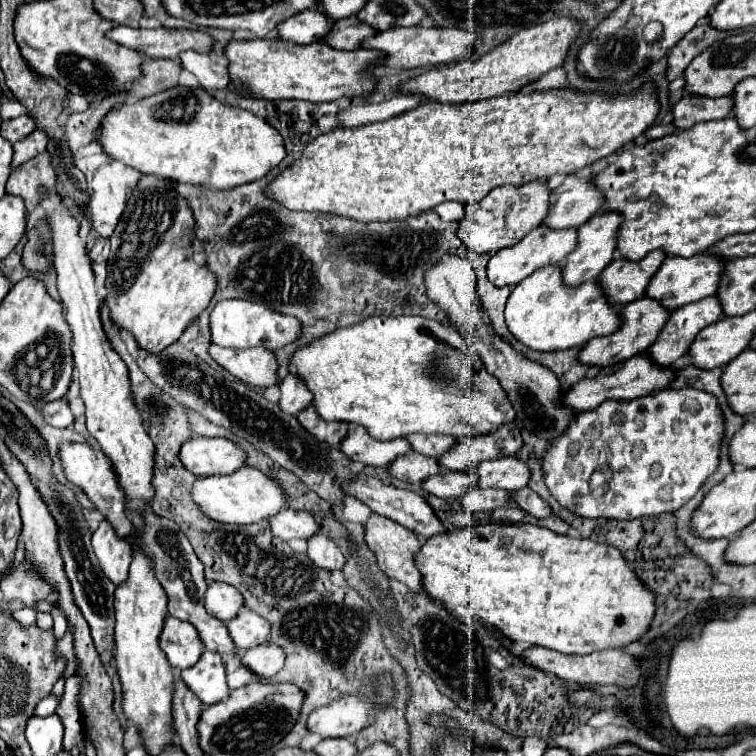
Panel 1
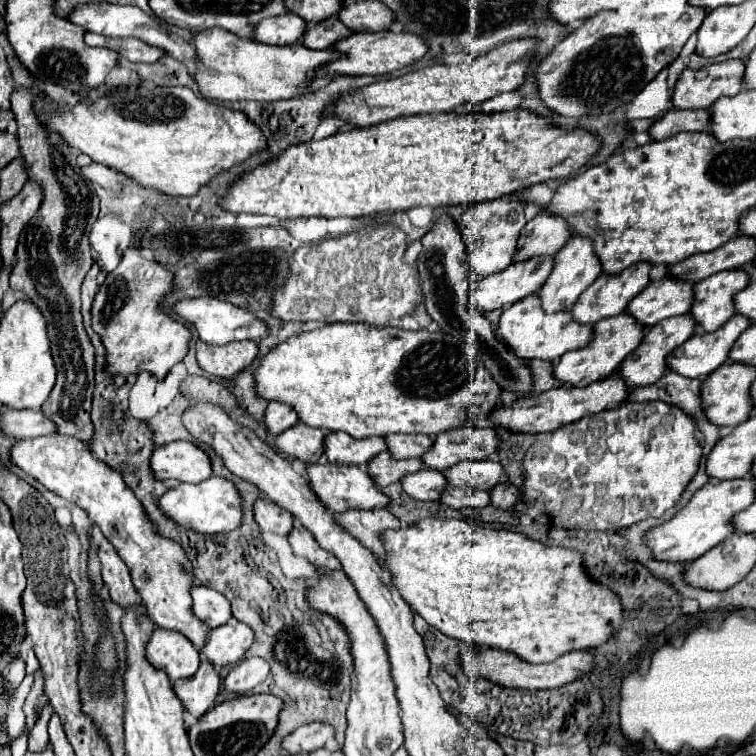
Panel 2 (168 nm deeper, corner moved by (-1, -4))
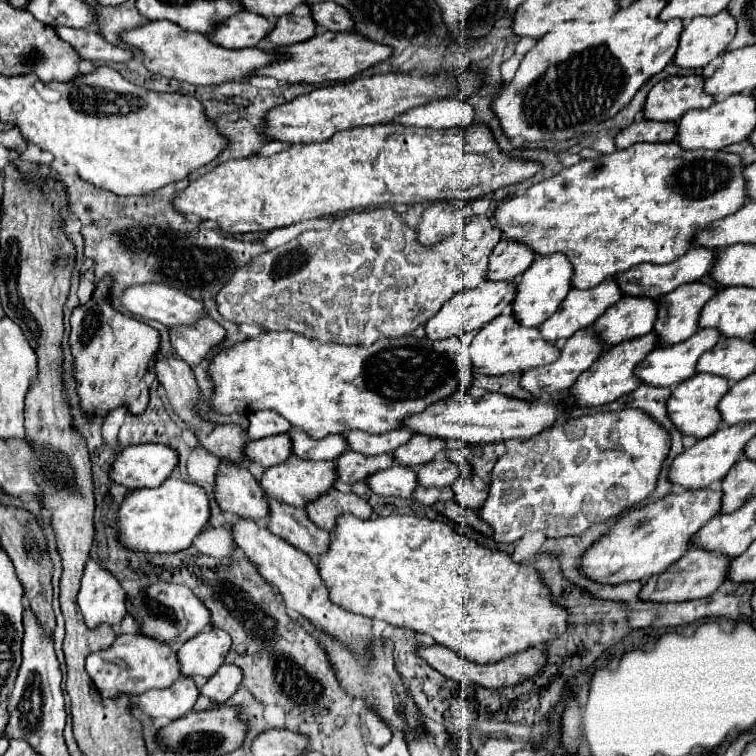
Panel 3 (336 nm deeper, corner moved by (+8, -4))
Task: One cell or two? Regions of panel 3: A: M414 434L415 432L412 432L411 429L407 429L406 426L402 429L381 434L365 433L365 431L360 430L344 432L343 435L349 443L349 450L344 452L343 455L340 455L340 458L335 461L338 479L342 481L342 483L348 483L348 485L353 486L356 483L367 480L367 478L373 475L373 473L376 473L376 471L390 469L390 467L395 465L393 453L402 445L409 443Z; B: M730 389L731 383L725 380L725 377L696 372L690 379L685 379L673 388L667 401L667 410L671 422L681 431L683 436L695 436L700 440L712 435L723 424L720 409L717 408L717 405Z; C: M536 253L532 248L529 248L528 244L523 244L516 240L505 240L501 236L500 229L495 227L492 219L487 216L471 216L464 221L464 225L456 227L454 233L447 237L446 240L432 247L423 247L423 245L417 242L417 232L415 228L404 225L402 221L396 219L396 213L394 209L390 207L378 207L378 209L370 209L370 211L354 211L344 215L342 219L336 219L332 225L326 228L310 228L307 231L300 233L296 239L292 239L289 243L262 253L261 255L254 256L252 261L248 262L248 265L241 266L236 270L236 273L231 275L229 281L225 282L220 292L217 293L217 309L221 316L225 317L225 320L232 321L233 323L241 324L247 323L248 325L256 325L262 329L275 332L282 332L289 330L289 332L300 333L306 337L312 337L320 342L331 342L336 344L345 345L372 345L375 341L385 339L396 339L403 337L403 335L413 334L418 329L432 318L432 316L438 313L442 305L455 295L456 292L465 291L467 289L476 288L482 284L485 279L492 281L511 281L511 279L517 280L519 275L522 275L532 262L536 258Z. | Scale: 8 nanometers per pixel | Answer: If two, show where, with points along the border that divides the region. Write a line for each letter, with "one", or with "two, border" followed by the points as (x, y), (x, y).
A: two, border (349, 450), (355, 450), (368, 456), (375, 456), (380, 453), (392, 454)
B: one
C: two, border (502, 237), (489, 254), (486, 278)

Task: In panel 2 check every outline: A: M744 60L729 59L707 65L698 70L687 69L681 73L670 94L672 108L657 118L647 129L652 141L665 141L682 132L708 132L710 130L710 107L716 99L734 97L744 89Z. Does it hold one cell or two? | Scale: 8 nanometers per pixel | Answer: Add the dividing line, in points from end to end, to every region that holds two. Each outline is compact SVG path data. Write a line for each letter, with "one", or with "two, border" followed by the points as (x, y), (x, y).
A: two, border (672, 108), (704, 108), (708, 110)

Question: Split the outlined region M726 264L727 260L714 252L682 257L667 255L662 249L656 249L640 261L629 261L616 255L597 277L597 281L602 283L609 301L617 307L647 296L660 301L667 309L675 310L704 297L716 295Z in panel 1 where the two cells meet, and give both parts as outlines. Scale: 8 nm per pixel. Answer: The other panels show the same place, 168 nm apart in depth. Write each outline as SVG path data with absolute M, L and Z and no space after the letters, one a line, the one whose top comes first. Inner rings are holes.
M656 249L640 261L629 261L616 255L602 271L597 281L604 286L609 301L617 307L645 297L648 284L666 259L666 252Z
M714 252L692 257L667 255L658 272L652 277L651 284L648 284L645 296L660 301L664 307L670 310L695 303L704 297L711 297L716 295L720 280L724 276L726 264L727 260Z

